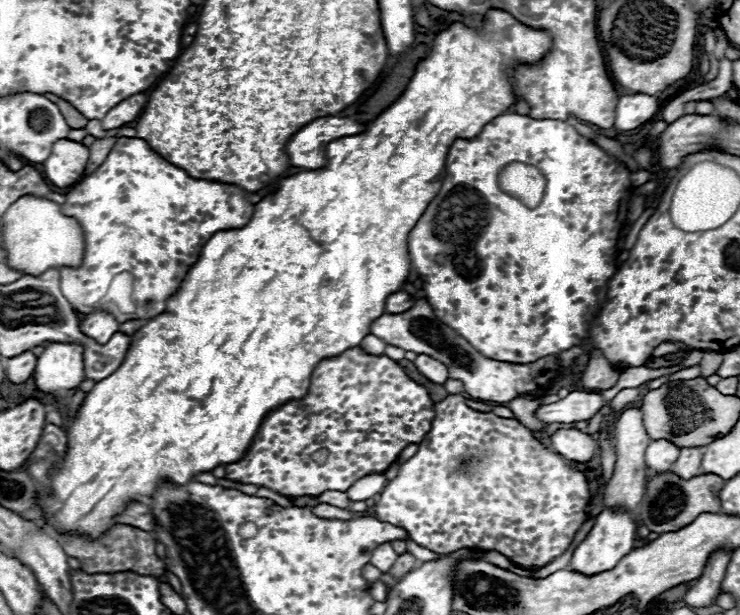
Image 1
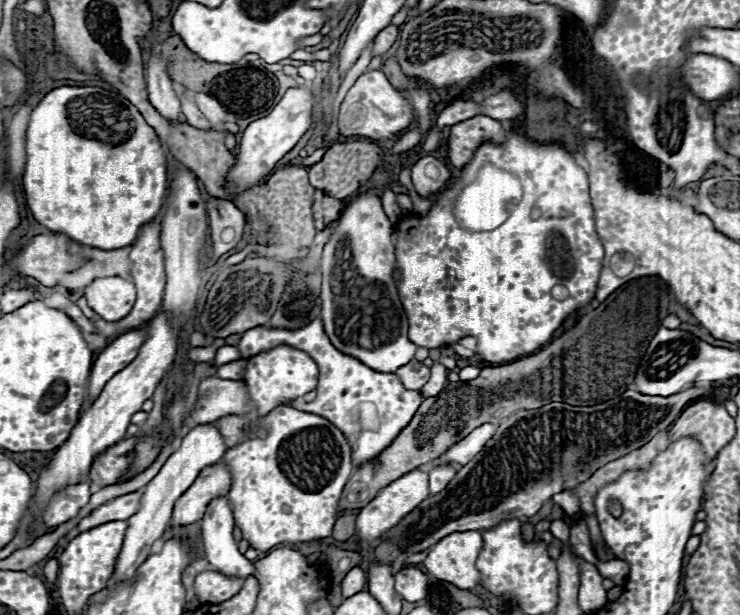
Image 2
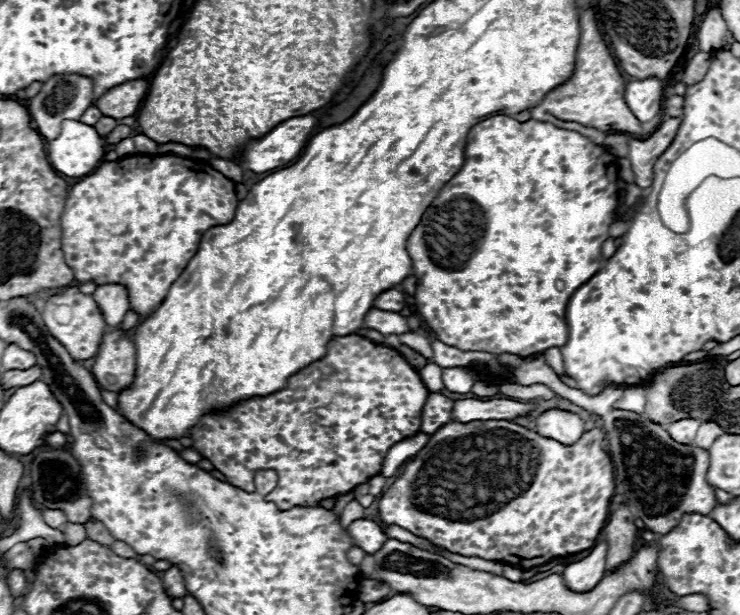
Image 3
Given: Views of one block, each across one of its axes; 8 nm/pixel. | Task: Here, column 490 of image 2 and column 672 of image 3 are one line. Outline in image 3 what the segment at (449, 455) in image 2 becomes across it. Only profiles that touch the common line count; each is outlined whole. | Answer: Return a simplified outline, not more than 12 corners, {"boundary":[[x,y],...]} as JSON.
{"boundary":[[684,418],[668,426],[680,444],[692,444],[700,420]]}

